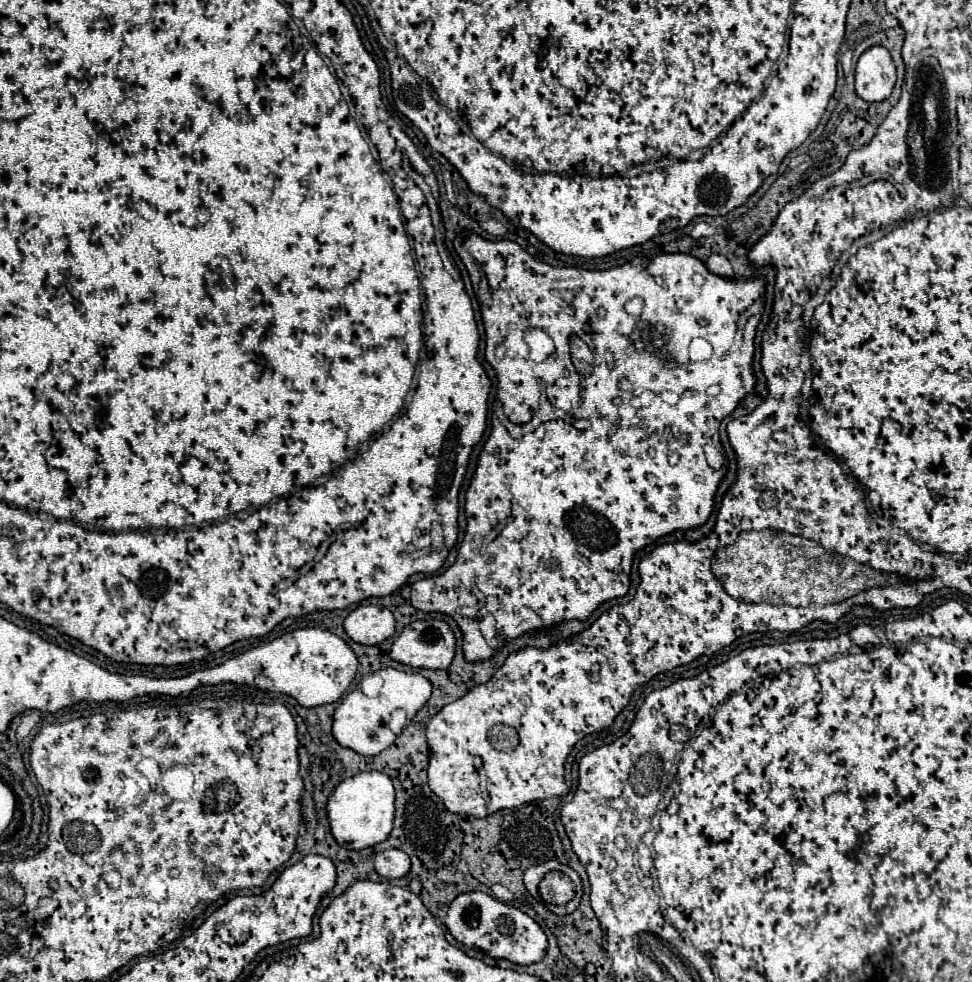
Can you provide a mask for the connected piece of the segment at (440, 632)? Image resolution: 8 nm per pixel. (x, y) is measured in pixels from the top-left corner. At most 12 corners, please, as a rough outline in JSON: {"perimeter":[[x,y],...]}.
{"perimeter":[[416,620],[390,658],[448,668],[456,640],[444,620]]}

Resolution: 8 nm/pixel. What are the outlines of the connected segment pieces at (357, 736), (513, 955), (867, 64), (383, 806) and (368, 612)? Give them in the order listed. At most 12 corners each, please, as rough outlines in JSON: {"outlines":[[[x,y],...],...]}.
{"outlines":[[[394,668],[366,675],[336,708],[342,748],[376,756],[396,740],[392,710],[408,718],[432,684]],[[484,892],[454,898],[448,932],[496,960],[534,964],[546,934]],[[882,46],[856,64],[856,94],[882,102],[892,94],[896,68]],[[360,772],[332,792],[328,824],[348,850],[384,842],[394,786]],[[360,604],[346,616],[354,642],[374,646],[394,634],[390,610]]]}

